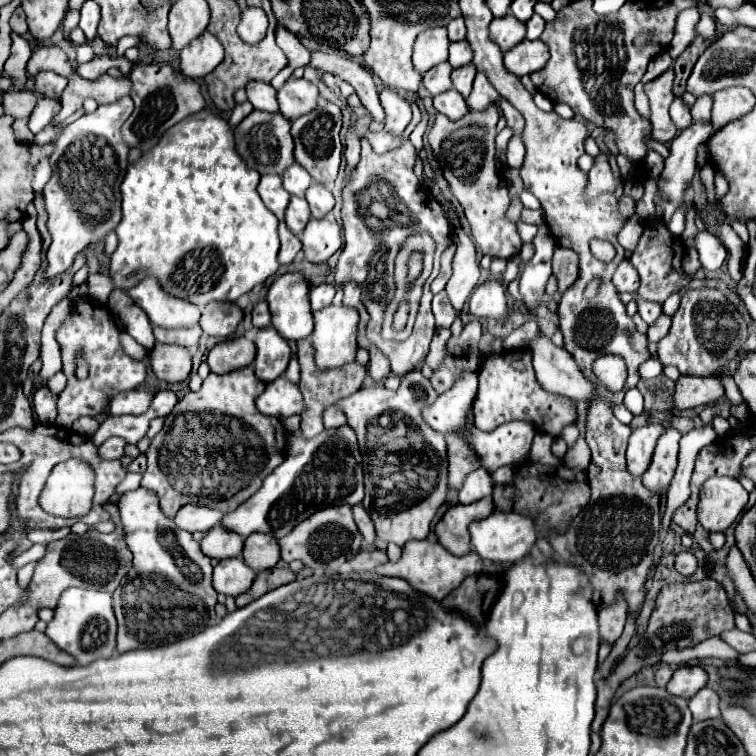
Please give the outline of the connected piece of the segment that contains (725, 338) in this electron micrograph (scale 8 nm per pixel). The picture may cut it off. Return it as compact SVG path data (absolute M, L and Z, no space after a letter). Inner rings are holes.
M702 288L682 294L680 308L672 316L672 326L666 336L672 336L672 342L664 338L656 344L656 354L664 364L676 366L682 374L712 376L740 354L740 346L744 346L748 330L742 316L730 302L726 302L722 292Z

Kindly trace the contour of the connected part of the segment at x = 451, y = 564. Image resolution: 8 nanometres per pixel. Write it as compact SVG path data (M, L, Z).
M412 540L404 546L400 560L396 562L386 562L384 566L378 566L376 572L380 576L398 576L404 578L406 582L410 582L412 588L416 588L418 592L424 592L428 596L432 596L434 600L444 600L454 588L458 588L462 584L464 578L472 576L472 574L480 574L482 572L482 558L470 550L464 556L454 556L450 554L440 542L428 542L428 540Z

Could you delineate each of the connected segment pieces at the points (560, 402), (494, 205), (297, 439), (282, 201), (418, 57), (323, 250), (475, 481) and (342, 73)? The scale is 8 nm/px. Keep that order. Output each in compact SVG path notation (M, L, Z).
M524 348L504 350L502 354L488 356L486 362L482 364L478 380L480 386L478 386L478 396L472 404L472 414L474 414L474 424L484 432L492 432L500 424L512 420L528 420L540 432L558 438L560 430L576 420L576 402L558 394L550 394L538 384L532 370L530 352Z
M492 104L484 112L470 110L464 118L452 122L446 116L438 114L432 130L428 132L428 144L436 162L440 164L442 176L446 178L452 194L464 208L466 220L472 228L474 244L480 248L482 254L492 258L512 258L520 252L522 240L518 236L518 228L514 222L506 218L510 196L508 196L508 182L498 170L496 160L496 124L498 124L498 108Z
M344 424L332 430L328 428L310 440L304 436L292 436L284 462L272 470L272 474L264 480L262 488L254 496L224 516L222 526L238 532L242 538L250 536L252 532L264 532L272 534L274 538L282 538L316 510L340 504L352 506L362 502L362 498L362 456L356 434L348 424Z
M266 174L261 176L258 184L258 194L262 196L264 204L278 216L284 218L284 210L288 206L290 194L284 190L281 176Z
M436 26L420 32L414 44L414 56L412 56L414 68L420 74L426 74L432 66L448 60L448 46L450 40L446 36L446 28Z
M312 218L302 232L302 250L310 262L326 262L340 246L340 226L334 220Z
M474 470L472 474L468 474L462 488L458 490L458 502L472 504L484 496L490 496L492 486L494 486L494 482L486 470Z
M334 50L312 52L310 66L316 70L322 70L322 72L330 72L330 74L338 76L340 80L352 84L356 94L360 96L360 102L374 116L374 120L384 122L384 108L380 106L378 88L376 88L372 72L366 66L362 66L362 64L334 52Z

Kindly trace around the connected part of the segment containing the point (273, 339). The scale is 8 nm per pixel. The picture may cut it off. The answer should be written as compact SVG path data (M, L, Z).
M266 326L264 330L258 330L254 344L256 344L256 360L254 360L256 376L262 382L272 382L278 376L282 376L292 354L288 342L272 326Z

